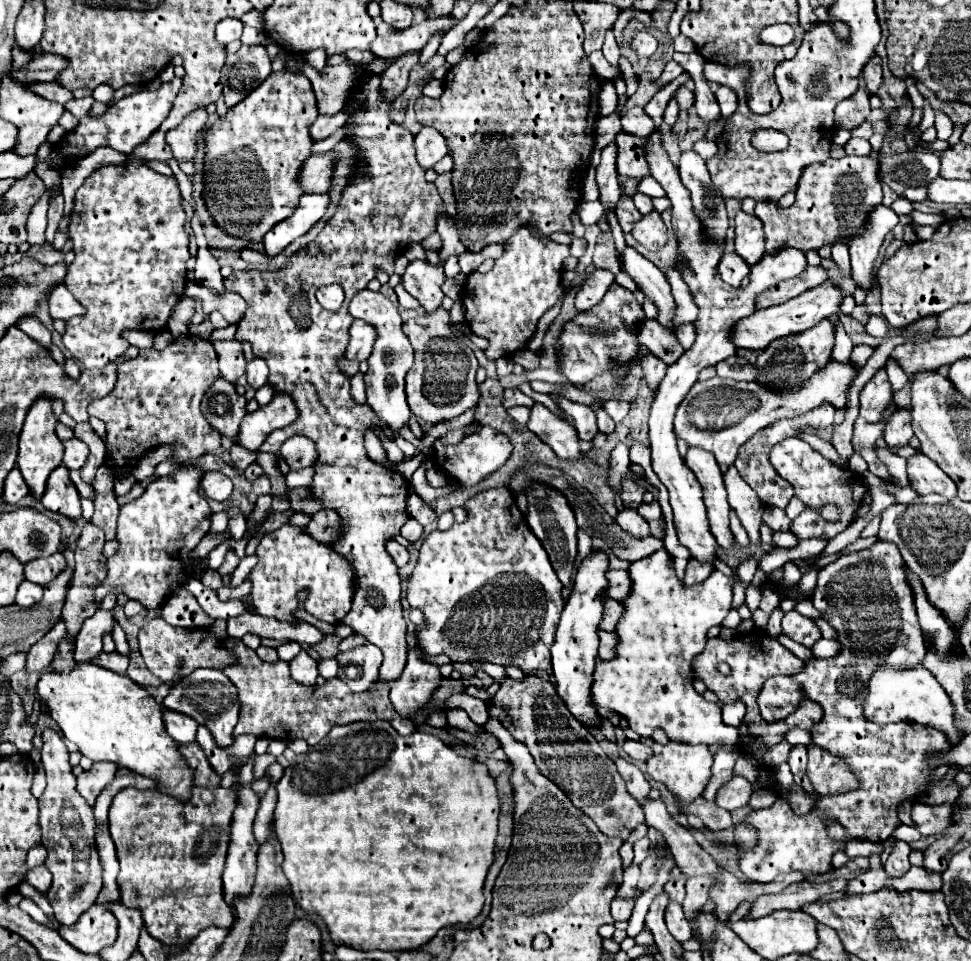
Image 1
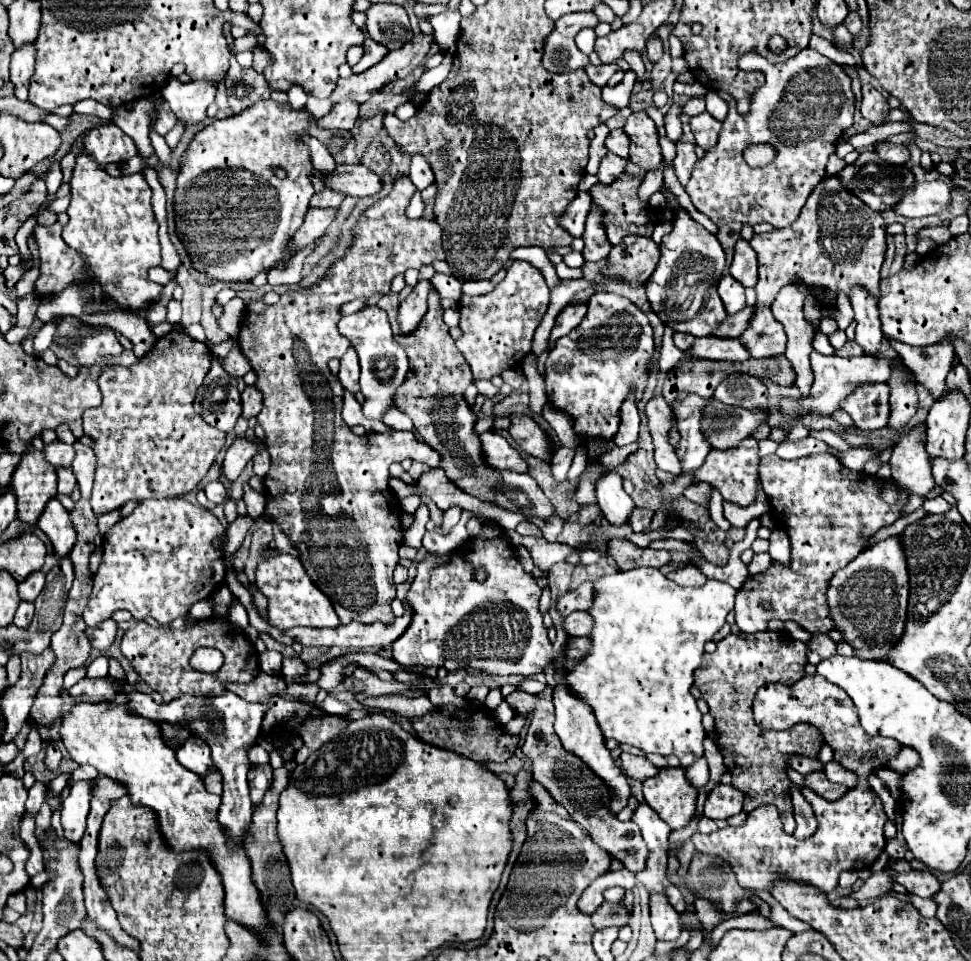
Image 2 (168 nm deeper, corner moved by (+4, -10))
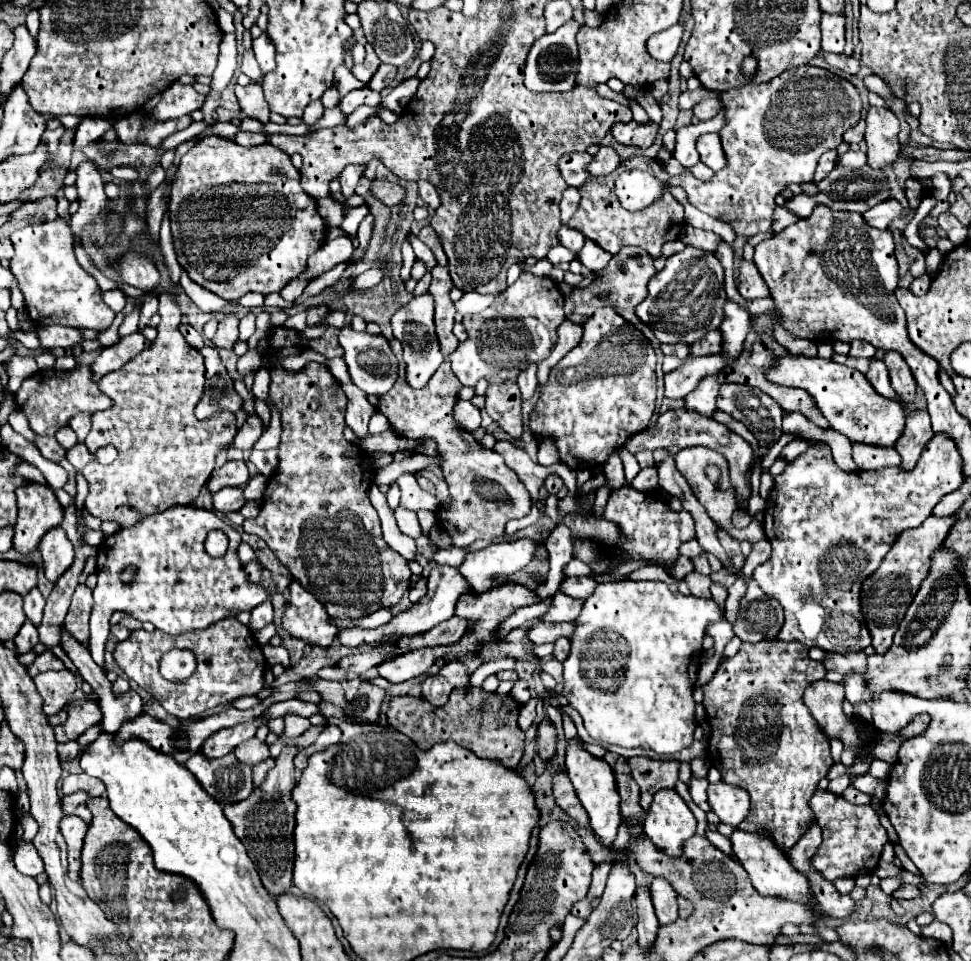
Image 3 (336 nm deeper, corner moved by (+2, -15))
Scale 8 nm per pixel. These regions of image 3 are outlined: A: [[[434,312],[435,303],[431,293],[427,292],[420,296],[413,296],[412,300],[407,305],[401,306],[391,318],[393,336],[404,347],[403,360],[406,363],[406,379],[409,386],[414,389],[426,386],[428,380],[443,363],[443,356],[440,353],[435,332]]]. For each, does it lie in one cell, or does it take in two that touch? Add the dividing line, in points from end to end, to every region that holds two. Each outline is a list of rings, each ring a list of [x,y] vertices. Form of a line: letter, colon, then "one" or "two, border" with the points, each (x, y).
A: one

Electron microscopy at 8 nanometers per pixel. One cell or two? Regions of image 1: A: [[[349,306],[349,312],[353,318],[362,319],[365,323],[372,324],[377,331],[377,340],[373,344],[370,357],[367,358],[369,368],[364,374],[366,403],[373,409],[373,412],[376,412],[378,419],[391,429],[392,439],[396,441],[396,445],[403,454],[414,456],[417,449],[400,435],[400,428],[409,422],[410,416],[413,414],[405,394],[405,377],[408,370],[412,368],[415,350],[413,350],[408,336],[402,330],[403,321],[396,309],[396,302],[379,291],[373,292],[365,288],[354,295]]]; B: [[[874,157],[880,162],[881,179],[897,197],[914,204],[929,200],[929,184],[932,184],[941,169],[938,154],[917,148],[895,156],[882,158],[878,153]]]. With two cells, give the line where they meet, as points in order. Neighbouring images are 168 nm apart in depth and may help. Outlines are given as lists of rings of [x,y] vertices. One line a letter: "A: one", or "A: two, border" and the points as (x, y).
A: one
B: one

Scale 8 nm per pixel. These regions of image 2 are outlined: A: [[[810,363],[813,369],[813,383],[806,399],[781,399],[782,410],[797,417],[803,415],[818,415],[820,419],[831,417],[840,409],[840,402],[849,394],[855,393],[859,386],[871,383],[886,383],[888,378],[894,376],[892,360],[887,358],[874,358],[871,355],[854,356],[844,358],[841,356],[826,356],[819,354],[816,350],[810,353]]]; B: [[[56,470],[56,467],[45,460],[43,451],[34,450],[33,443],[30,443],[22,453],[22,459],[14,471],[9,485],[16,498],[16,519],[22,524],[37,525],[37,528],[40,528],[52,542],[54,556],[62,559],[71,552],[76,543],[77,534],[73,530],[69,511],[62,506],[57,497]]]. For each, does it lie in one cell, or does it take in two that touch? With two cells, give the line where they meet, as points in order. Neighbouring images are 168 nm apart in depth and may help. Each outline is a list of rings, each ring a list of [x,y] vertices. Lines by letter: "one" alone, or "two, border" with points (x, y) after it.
A: one
B: two, border (56, 497), (45, 506), (39, 515), (37, 524)

